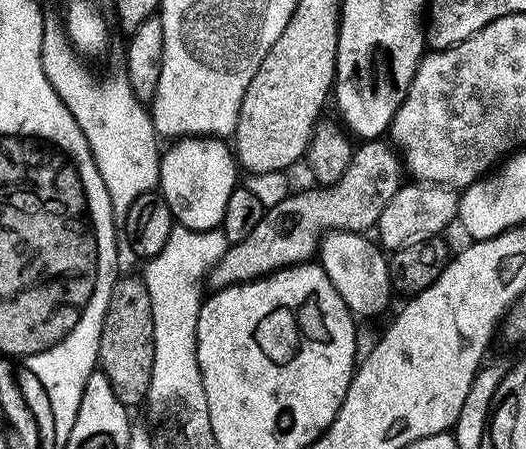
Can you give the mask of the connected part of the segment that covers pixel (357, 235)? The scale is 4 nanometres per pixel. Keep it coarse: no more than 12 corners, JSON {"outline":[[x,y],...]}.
{"outline":[[354,230],[322,235],[317,251],[352,315],[393,297],[388,255]]}

